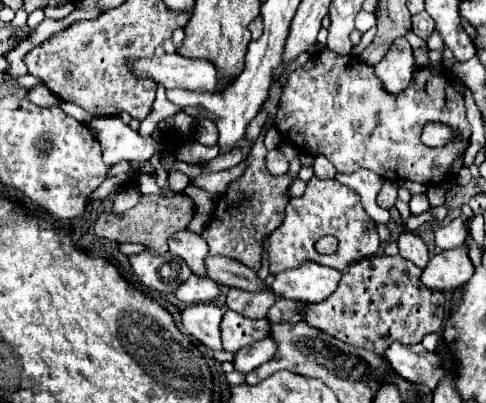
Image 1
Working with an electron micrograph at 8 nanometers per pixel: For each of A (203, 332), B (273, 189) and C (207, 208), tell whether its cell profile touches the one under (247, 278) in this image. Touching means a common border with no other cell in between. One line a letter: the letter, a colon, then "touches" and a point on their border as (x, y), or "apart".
A: apart
B: touches (234, 259)
C: apart

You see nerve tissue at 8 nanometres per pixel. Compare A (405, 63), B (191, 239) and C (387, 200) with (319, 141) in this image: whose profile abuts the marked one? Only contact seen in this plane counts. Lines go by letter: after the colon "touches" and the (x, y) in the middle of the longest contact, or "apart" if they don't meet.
A: touches (384, 87)
B: apart
C: touches (390, 179)

